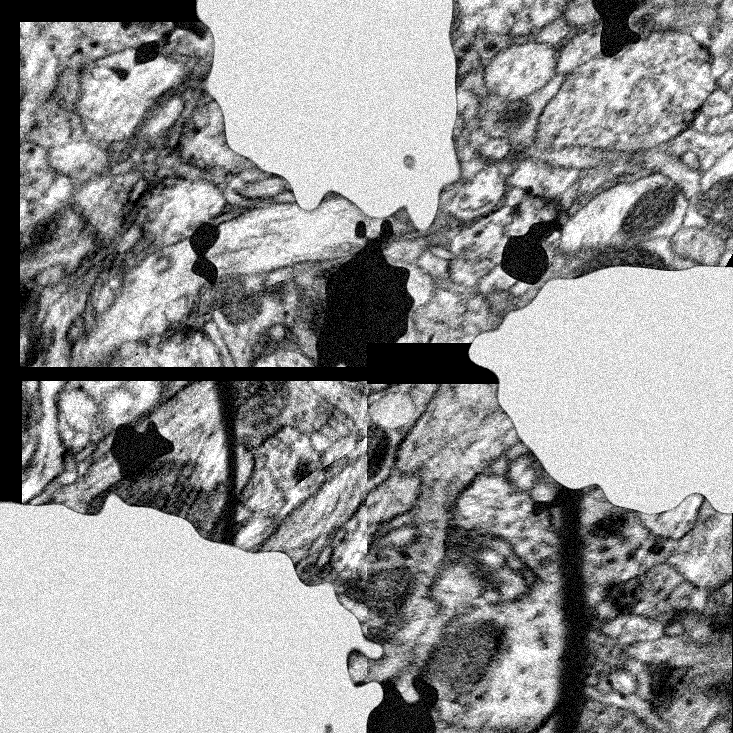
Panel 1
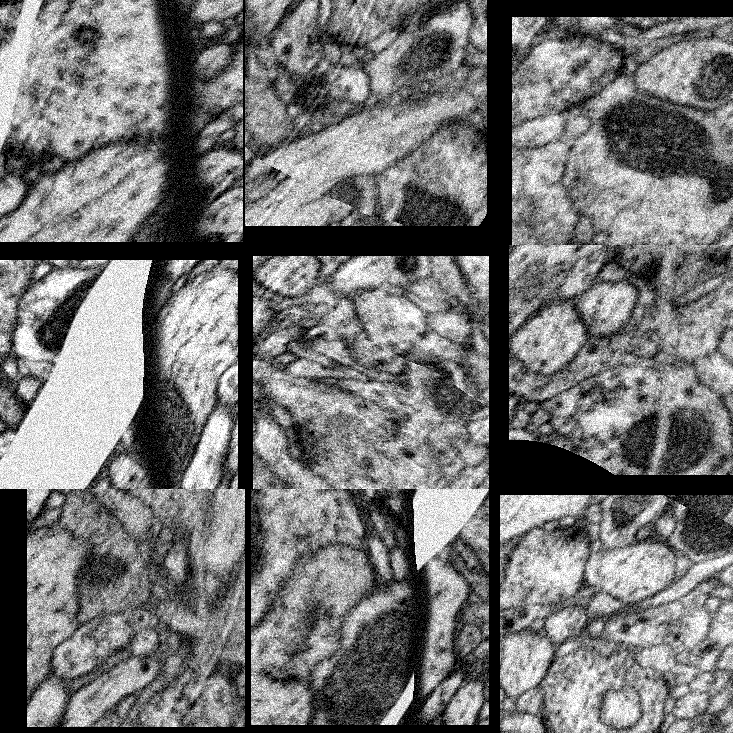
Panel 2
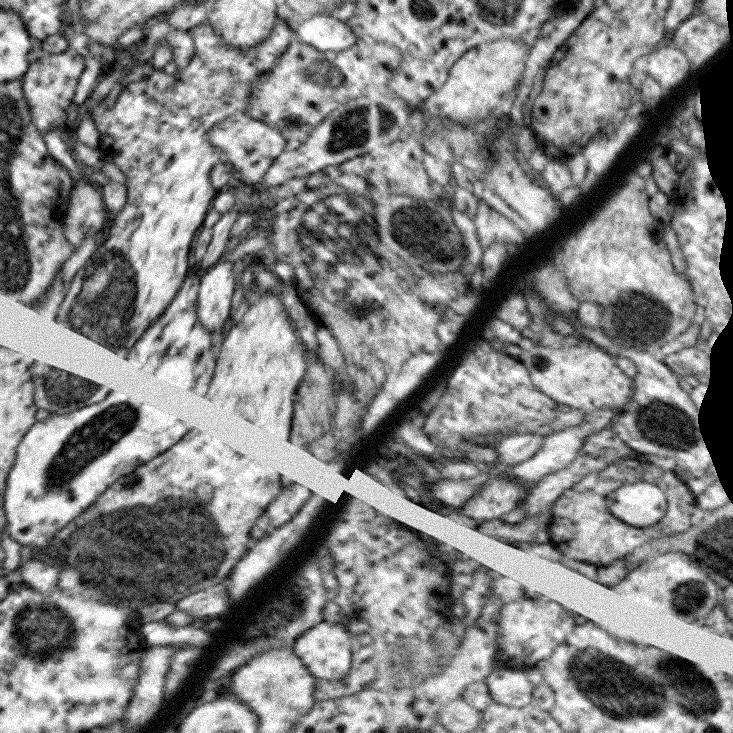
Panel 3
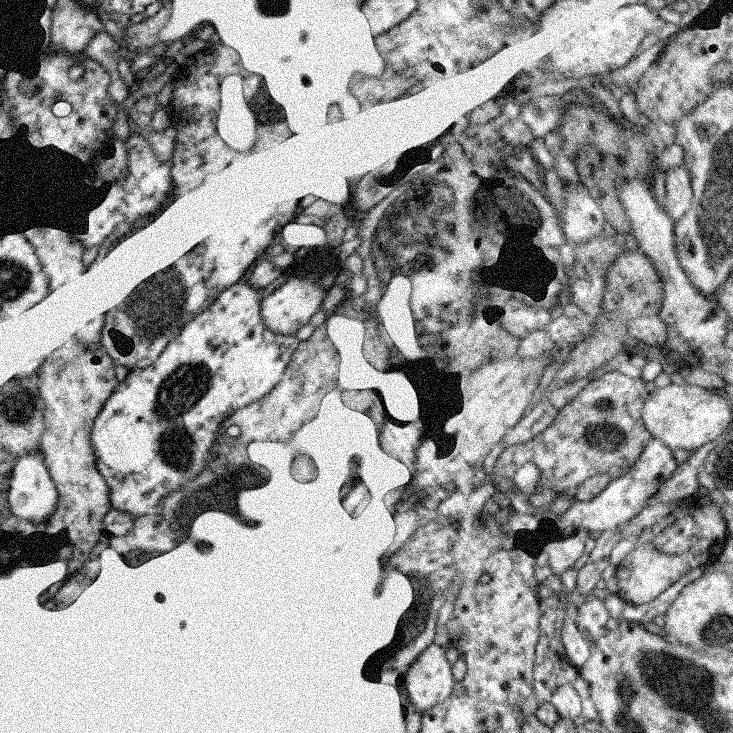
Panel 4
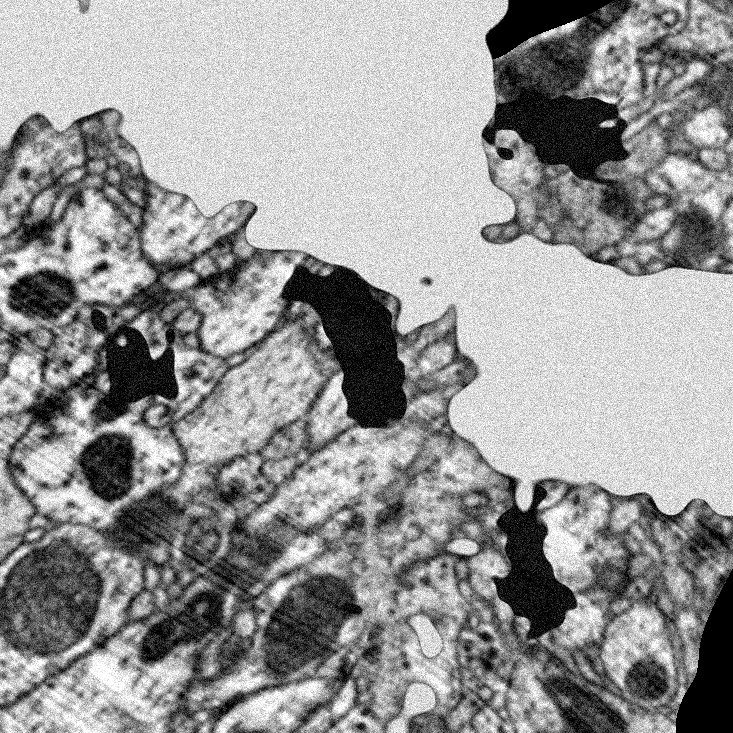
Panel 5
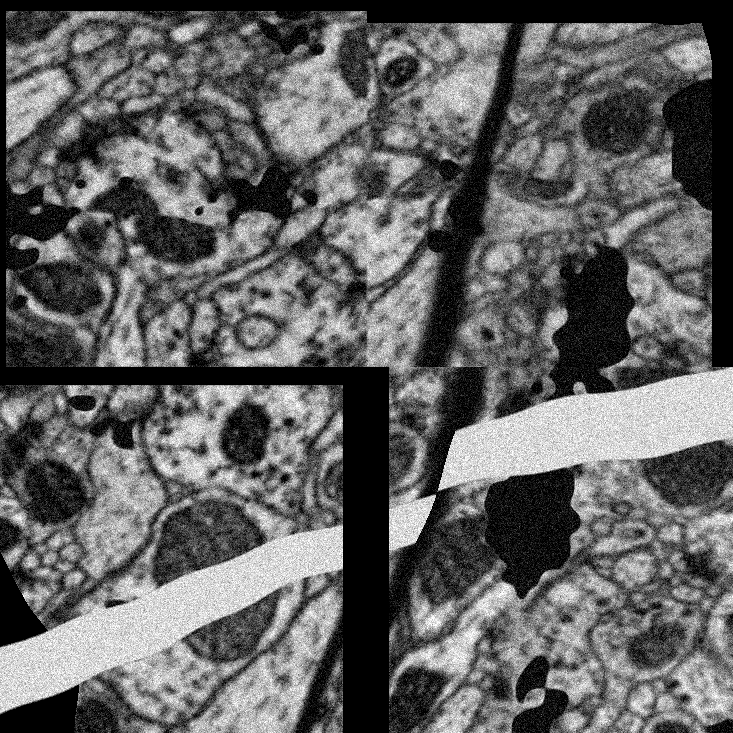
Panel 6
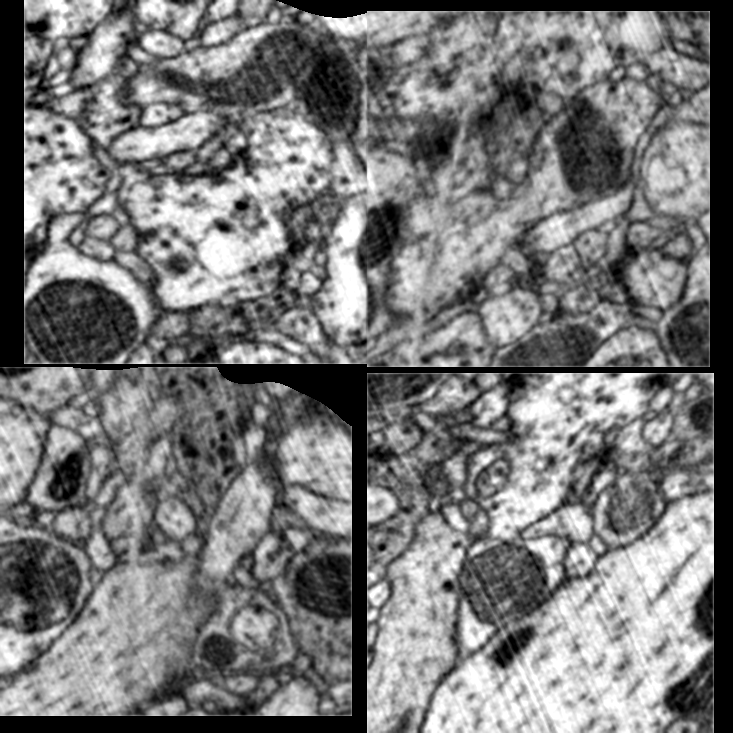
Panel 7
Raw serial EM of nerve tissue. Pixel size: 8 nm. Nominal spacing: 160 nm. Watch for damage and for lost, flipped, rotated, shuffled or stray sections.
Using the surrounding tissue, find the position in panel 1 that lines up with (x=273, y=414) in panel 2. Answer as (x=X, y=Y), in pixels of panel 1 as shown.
(x=618, y=659)

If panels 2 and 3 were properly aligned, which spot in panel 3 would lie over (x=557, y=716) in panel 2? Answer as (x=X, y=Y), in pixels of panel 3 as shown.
(x=558, y=521)

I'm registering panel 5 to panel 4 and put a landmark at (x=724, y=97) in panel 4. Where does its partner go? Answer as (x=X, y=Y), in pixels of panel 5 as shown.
(x=696, y=171)

